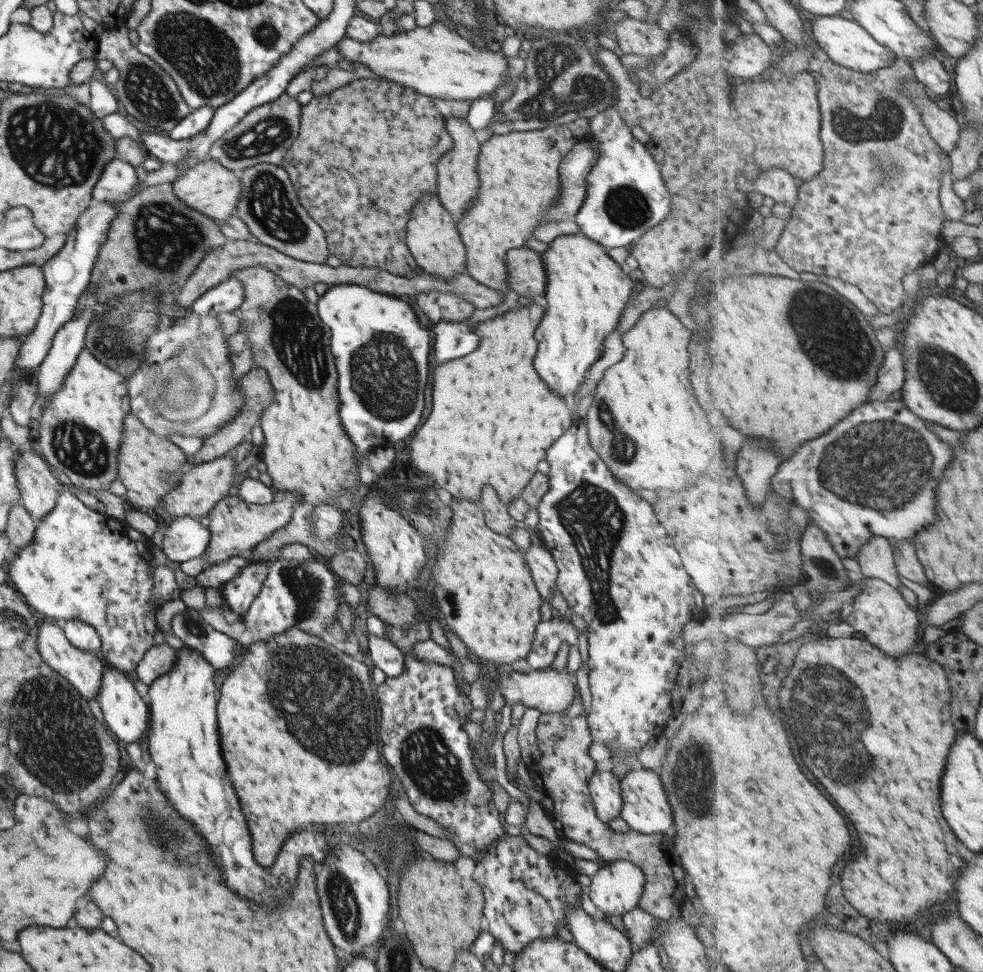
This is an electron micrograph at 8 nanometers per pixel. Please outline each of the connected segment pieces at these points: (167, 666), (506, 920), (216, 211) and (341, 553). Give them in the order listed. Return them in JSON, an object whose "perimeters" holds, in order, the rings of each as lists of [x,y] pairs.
{"perimeters":[[[[165,642],[152,645],[141,656],[134,672],[143,684],[149,686],[153,680],[167,674],[173,668],[175,660],[177,660],[177,649],[171,648]]],[[[503,834],[474,868],[465,871],[481,886],[486,930],[509,954],[521,952],[537,938],[556,938],[557,928],[565,927],[565,910],[582,905],[575,867],[555,863],[551,854],[538,854],[521,835]]],[[[209,159],[188,167],[186,173],[171,185],[175,197],[187,203],[191,209],[217,222],[223,222],[232,215],[235,204],[239,202],[239,192],[241,192],[238,173],[223,167],[217,160]]],[[[342,547],[334,551],[333,557],[327,561],[327,564],[335,576],[355,586],[363,580],[367,566],[364,561],[365,558],[359,552]]]]}

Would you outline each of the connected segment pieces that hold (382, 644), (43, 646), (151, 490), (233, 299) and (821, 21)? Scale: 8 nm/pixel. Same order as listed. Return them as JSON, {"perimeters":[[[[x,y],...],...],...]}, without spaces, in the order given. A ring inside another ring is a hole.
{"perimeters":[[[[369,635],[367,652],[374,666],[382,670],[386,677],[399,676],[403,672],[403,655],[391,641]]],[[[47,618],[36,622],[38,627],[37,651],[43,659],[43,663],[67,679],[86,701],[95,699],[99,692],[99,684],[101,684],[101,672],[103,672],[103,663],[100,662],[99,655],[71,646],[65,639],[59,622]]],[[[127,412],[123,418],[123,438],[117,452],[117,476],[127,493],[123,496],[128,507],[144,511],[162,511],[162,497],[173,491],[173,486],[179,484],[181,468],[185,464],[185,454],[175,444],[168,442],[148,430]]],[[[227,278],[209,288],[191,304],[191,312],[200,316],[219,316],[222,312],[234,311],[243,302],[244,287],[239,279]]],[[[841,16],[815,17],[812,22],[812,32],[816,43],[833,60],[833,63],[857,69],[859,72],[877,72],[882,68],[892,66],[897,56],[883,44],[877,43],[873,37],[856,21],[841,18]]]]}

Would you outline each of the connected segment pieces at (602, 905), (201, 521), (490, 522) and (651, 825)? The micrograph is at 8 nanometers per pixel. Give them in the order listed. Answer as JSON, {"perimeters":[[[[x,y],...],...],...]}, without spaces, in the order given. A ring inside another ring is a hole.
{"perimeters":[[[[625,859],[607,861],[605,865],[598,868],[597,872],[590,878],[589,892],[585,894],[590,899],[590,903],[598,910],[598,914],[610,914],[611,916],[621,916],[629,910],[637,907],[639,896],[643,892],[645,879],[643,873],[635,864]]],[[[183,515],[172,518],[166,525],[161,551],[167,560],[180,565],[181,562],[197,558],[207,548],[210,533],[206,517]]],[[[483,486],[480,500],[476,504],[481,508],[485,525],[496,534],[509,537],[512,528],[520,526],[508,515],[508,508],[498,500],[493,488]]],[[[636,769],[620,778],[621,810],[619,816],[630,830],[641,834],[665,833],[673,830],[673,815],[667,803],[663,785],[655,770]]]]}

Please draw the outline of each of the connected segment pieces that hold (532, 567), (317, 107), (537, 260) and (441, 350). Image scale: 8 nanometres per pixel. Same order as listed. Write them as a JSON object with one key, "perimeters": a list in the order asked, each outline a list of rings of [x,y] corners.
{"perimeters":[[[[530,545],[523,550],[524,560],[531,573],[534,585],[543,601],[551,598],[551,590],[557,578],[557,566],[545,547]]],[[[359,79],[349,84],[345,84],[327,95],[313,96],[311,100],[301,106],[299,110],[298,134],[291,143],[291,147],[285,152],[285,157],[280,164],[285,169],[299,204],[303,210],[309,215],[313,222],[317,223],[323,234],[325,235],[325,243],[327,243],[327,252],[336,256],[343,265],[351,267],[375,267],[383,269],[391,274],[405,277],[414,274],[418,268],[413,257],[405,244],[405,232],[407,218],[411,208],[419,202],[421,196],[427,196],[431,192],[435,192],[437,182],[435,182],[435,164],[448,152],[453,149],[453,139],[449,137],[447,129],[445,129],[444,118],[435,108],[433,98],[418,94],[411,88],[404,88],[394,82],[388,80],[371,80]]],[[[526,246],[511,248],[505,252],[505,267],[508,290],[526,298],[544,296],[547,277],[539,253]]],[[[439,321],[431,328],[433,332],[433,347],[430,362],[445,362],[451,358],[459,358],[477,348],[479,337],[475,336],[475,323],[465,321]]]]}

